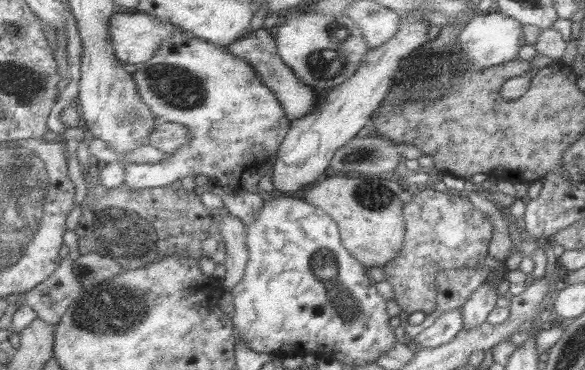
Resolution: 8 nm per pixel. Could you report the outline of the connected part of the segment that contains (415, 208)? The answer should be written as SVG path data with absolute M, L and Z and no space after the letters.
M422 189L412 191L412 198L405 203L404 217L406 219L406 240L401 253L390 261L384 269L385 279L394 286L394 300L399 307L408 314L421 311L428 315L436 308L437 273L447 269L462 269L462 267L477 267L478 263L487 256L487 248L491 241L492 221L482 213L463 194L451 195L447 191L440 192L435 189Z

